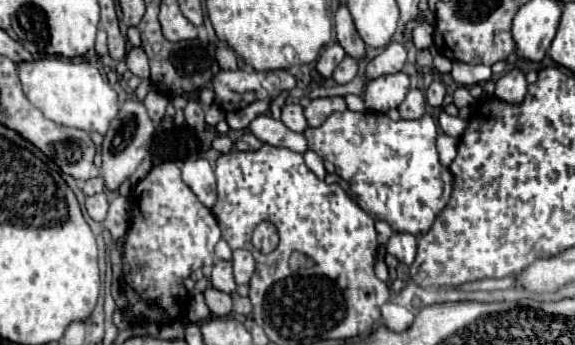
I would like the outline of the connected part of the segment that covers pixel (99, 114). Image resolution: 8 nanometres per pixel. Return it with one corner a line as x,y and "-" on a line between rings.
44,57
44,59
26,61
26,63
16,63
16,69
28,101
36,109
40,109
44,117
60,125
84,129
88,133
98,131
104,135
112,117
116,117
118,113
120,103
118,103
116,91
102,77
102,73
88,61
74,63
74,61

